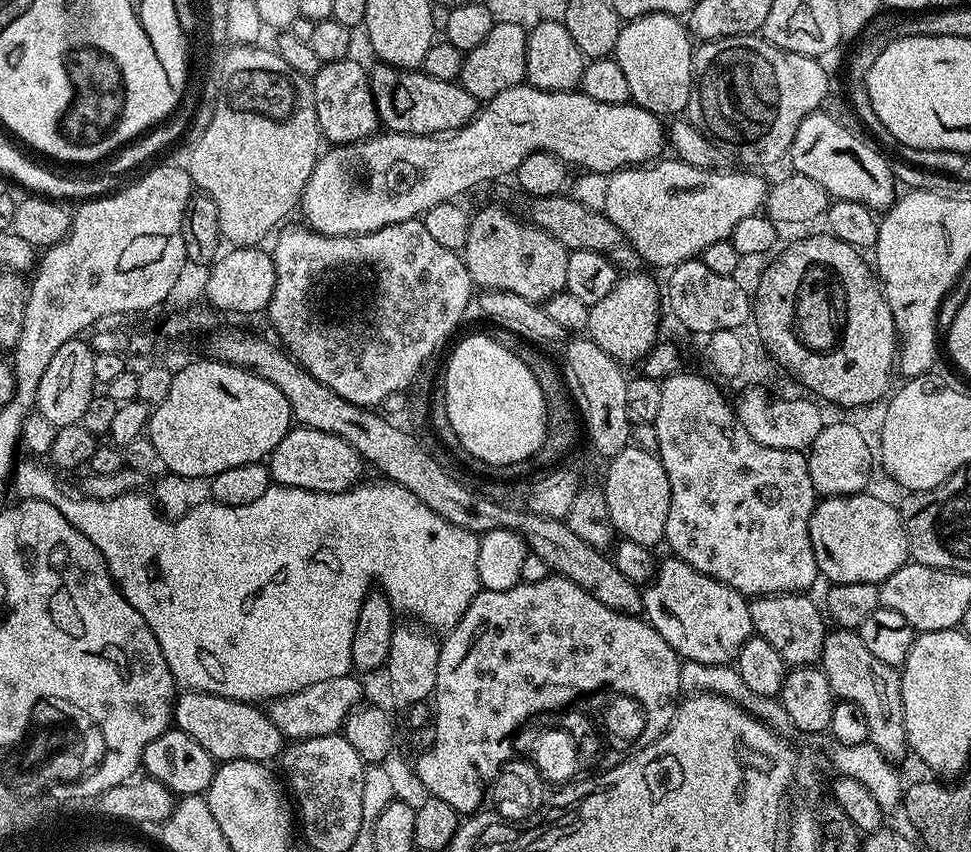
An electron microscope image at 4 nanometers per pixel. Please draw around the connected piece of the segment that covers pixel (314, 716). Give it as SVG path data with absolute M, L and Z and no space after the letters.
M349 674L338 678L326 678L326 682L314 682L306 690L298 690L289 696L281 696L267 705L266 713L289 741L309 740L319 736L334 736L343 729L348 713L361 703L364 688Z

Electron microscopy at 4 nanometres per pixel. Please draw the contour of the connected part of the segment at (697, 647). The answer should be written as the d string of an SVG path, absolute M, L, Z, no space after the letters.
M675 558L667 559L659 561L655 576L643 589L643 615L652 628L658 630L658 634L662 634L662 638L666 638L666 642L670 642L676 655L684 660L706 662L707 664L732 664L749 636L753 635L748 609L749 601L729 584L723 584L694 570L694 566Z

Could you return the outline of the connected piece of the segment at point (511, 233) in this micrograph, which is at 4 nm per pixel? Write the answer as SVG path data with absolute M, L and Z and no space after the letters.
M484 208L480 213L475 213L470 222L466 246L462 249L464 264L470 270L470 278L477 289L518 294L518 298L526 298L526 302L535 304L543 304L554 294L565 291L568 253L569 249L564 248L558 238L527 219L519 220L518 217L511 216L504 208Z

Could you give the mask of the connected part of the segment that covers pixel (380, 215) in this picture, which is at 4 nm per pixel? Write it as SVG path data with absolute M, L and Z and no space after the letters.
M525 82L516 85L510 90L502 90L493 100L487 101L477 111L475 118L464 128L459 128L457 132L449 132L438 136L408 136L404 132L385 131L383 134L369 136L366 140L360 140L356 144L341 144L332 146L321 155L316 161L316 169L312 171L310 182L306 186L304 196L301 198L298 208L308 219L307 227L311 231L321 236L361 236L374 230L382 230L382 226L394 226L394 222L406 222L423 217L424 213L431 210L439 204L447 204L460 198L463 192L468 192L471 188L476 188L479 184L484 184L487 180L500 180L503 176L511 177L518 166L522 166L522 158L535 152L549 152L558 158L562 158L564 163L569 166L575 166L577 169L586 172L602 172L611 174L620 171L629 166L643 166L649 162L655 161L661 155L660 151L666 148L666 128L662 123L661 117L655 116L650 110L640 108L637 104L631 102L627 104L607 104L606 102L594 102L585 92L573 90L571 92L547 92L538 90L531 84Z

